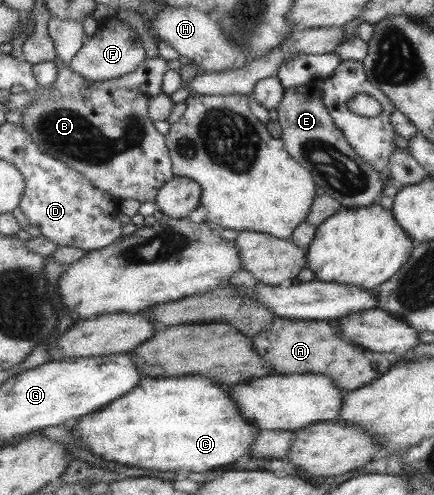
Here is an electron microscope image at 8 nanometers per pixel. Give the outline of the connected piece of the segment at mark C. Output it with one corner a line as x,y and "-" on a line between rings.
200,374
168,379
143,376
120,401
75,423
70,433
76,435
84,450
90,447
89,451
108,461
122,461
122,465
152,471
188,469
194,473
210,471
249,455
258,431
236,411
226,387
215,385

